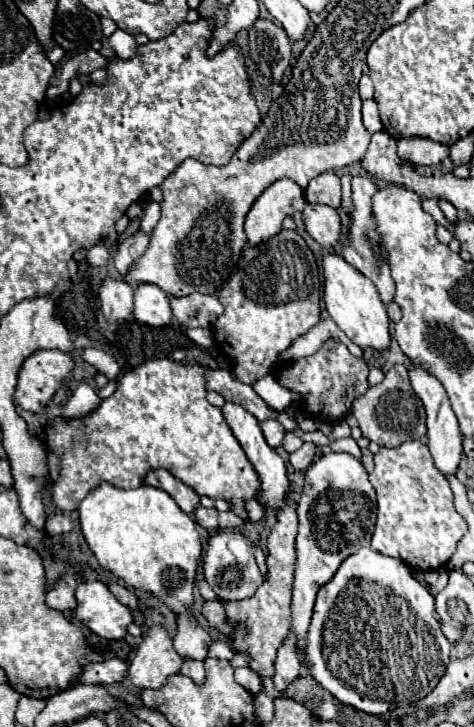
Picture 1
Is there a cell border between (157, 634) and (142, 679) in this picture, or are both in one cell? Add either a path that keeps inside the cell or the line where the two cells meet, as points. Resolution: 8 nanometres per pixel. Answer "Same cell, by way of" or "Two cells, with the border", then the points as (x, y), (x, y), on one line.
Same cell, by way of (149, 657)

